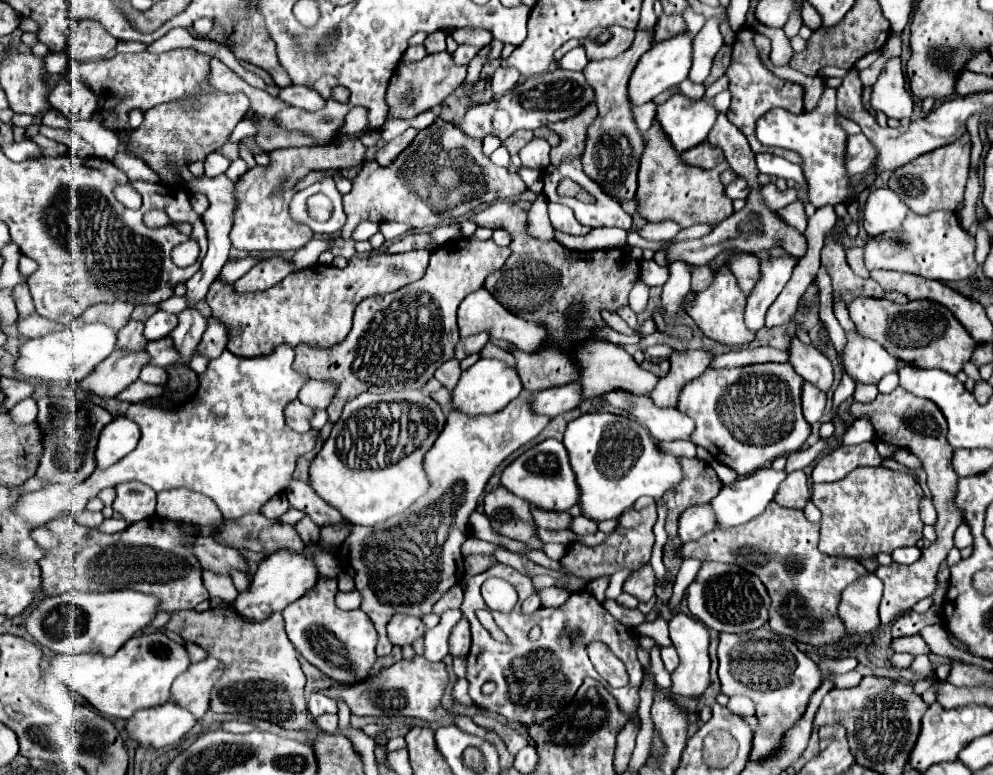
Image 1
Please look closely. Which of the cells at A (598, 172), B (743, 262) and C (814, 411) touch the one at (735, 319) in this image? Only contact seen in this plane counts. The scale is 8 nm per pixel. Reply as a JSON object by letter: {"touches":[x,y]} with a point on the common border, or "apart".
{"A":"apart","B":{"touches":[736,279]},"C":"apart"}

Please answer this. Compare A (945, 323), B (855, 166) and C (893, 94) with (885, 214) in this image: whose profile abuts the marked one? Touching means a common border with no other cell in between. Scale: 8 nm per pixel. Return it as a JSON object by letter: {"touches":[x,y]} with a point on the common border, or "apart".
{"A":"apart","B":"apart","C":"apart"}

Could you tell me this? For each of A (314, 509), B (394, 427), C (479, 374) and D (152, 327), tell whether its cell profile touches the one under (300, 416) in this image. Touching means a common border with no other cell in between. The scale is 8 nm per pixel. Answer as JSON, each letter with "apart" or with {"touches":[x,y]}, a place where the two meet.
{"A":"apart","B":"apart","C":"apart","D":"apart"}

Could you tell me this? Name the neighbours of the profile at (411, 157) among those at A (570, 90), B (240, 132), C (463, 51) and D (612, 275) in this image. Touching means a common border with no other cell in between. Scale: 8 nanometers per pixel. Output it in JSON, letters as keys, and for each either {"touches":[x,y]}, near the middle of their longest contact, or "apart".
{"A":{"touches":[463,132]},"B":"apart","C":"apart","D":{"touches":[489,203]}}

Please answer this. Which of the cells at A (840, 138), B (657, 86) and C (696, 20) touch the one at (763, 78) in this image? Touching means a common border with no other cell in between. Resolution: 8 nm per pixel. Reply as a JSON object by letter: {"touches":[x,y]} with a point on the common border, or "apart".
{"A":{"touches":[777,146]},"B":"apart","C":"apart"}

